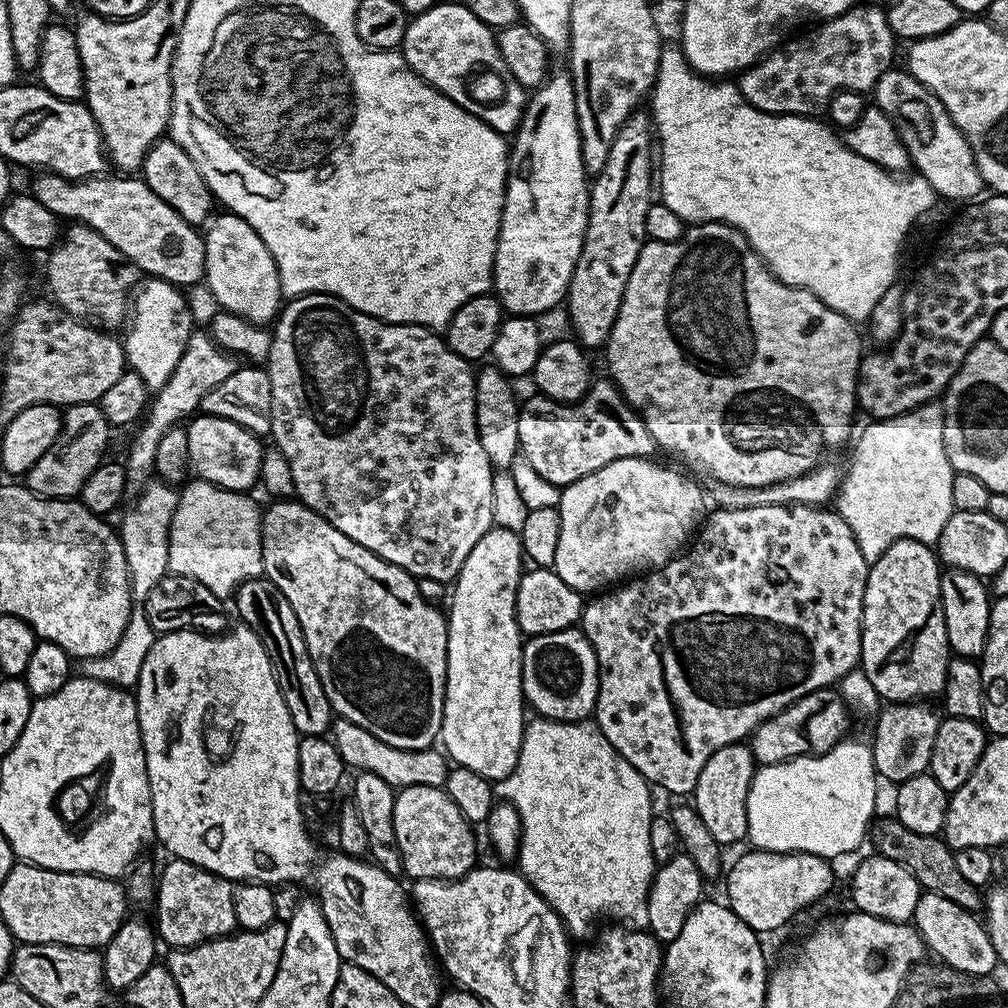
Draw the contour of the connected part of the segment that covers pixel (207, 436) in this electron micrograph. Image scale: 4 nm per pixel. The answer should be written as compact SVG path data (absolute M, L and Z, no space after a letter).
M196 414L187 421L188 433L186 434L186 446L188 447L188 462L191 471L199 479L216 484L227 491L247 493L252 487L257 487L260 479L260 463L265 454L265 449L260 448L261 437L248 432L238 422L230 422L226 418L218 418L207 414Z

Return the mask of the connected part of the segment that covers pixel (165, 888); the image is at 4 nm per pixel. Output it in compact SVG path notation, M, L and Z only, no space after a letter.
M169 859L164 869L159 869L158 883L154 893L156 904L156 920L154 927L159 939L169 945L169 949L192 948L196 944L205 944L207 940L219 940L222 936L231 936L237 931L238 925L234 918L234 887L233 881L222 878L205 868L194 866L185 860Z

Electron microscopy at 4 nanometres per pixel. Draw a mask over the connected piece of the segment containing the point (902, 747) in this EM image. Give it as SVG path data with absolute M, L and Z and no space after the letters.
M892 702L879 709L880 717L876 720L876 741L871 741L872 760L876 764L876 771L881 777L893 780L893 785L898 786L903 780L915 776L922 776L928 772L930 750L934 750L934 734L938 734L942 716L935 712L928 702Z

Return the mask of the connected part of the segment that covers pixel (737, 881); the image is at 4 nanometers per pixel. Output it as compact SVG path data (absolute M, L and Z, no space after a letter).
M748 850L745 856L740 856L727 869L728 897L726 903L746 926L750 926L757 934L776 932L783 924L788 924L803 908L811 906L815 900L820 900L832 888L832 868L825 857L805 852L761 852Z

